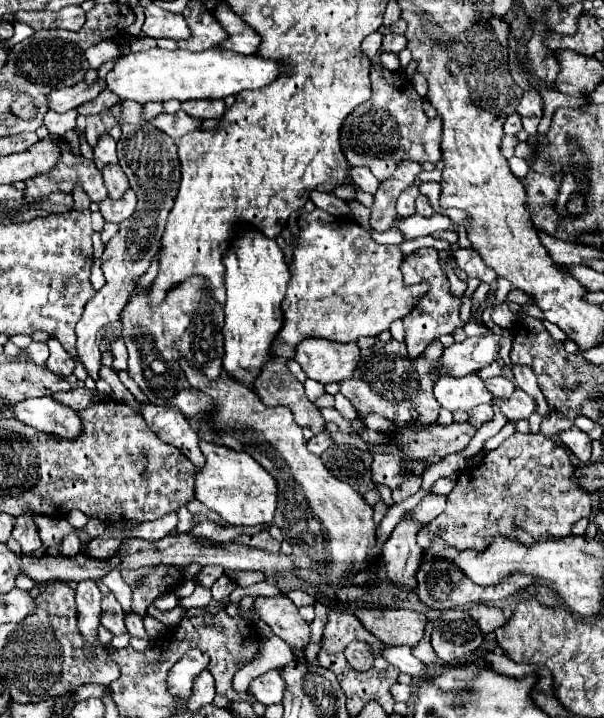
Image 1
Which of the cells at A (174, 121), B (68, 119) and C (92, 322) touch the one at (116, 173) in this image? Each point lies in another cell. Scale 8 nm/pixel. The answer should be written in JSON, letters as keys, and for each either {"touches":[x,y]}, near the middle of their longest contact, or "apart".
{"A":"apart","B":"apart","C":{"touches":[125,174]}}

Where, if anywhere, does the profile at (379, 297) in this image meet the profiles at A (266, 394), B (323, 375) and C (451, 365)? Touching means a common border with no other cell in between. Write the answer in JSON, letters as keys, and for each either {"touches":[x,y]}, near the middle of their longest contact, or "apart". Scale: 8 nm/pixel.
{"A":{"touches":[280,358]},"B":{"touches":[320,337]},"C":"apart"}

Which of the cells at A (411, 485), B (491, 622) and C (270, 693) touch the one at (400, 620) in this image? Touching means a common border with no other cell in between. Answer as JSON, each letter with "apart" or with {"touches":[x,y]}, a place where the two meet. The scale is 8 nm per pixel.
{"A":"apart","B":"apart","C":"apart"}

